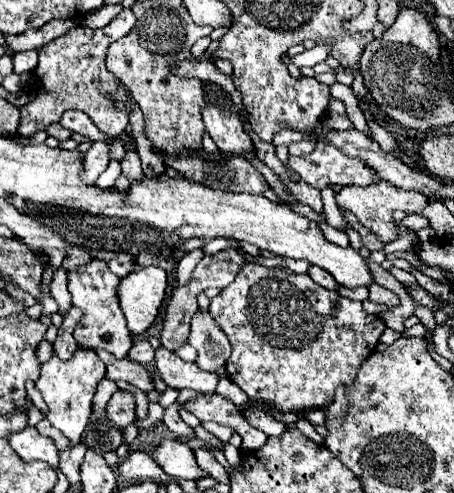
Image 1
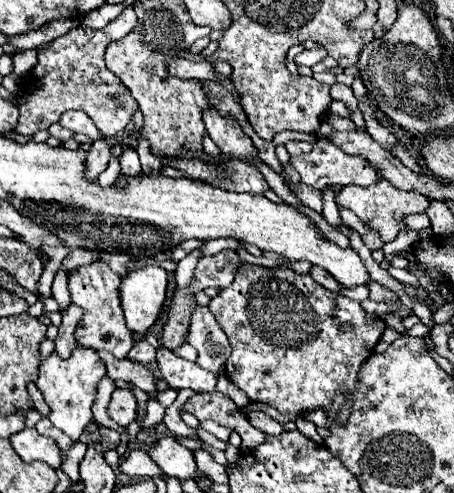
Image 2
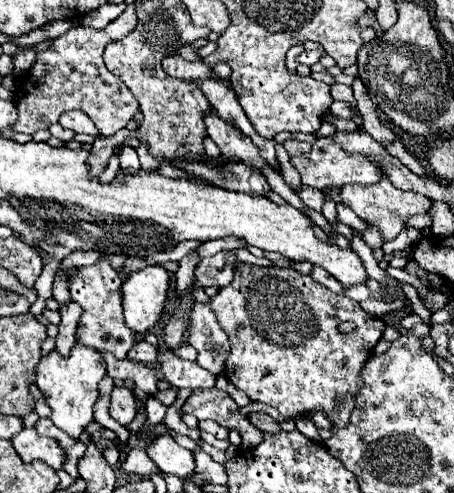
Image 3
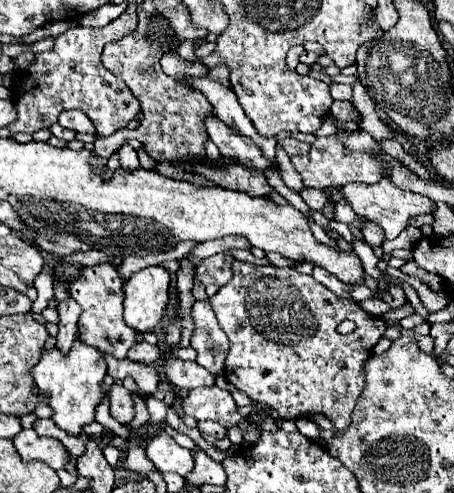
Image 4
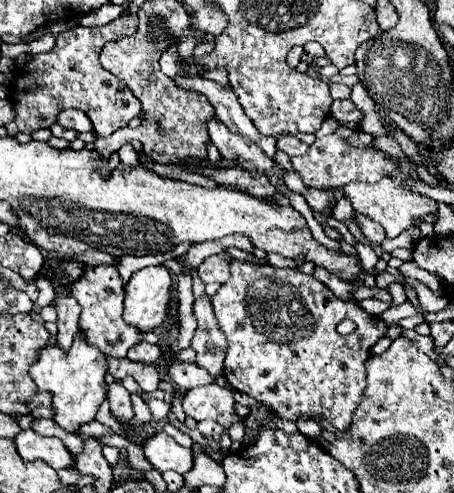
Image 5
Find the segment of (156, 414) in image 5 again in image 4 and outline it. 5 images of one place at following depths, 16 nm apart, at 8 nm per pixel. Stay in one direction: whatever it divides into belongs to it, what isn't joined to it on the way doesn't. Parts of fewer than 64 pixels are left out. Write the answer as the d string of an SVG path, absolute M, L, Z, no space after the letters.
M154 397L148 398L146 400L146 404L148 407L149 414L150 414L150 420L148 421L149 424L151 423L157 424L163 421L170 407L169 405L166 405L164 402Z

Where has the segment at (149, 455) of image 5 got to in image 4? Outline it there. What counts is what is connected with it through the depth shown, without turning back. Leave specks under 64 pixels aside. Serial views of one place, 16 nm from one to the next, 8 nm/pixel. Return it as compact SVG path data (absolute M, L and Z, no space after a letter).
M160 432L160 434L152 436L146 442L144 450L146 450L148 460L160 472L170 472L172 470L180 476L186 476L194 468L192 450L182 448L180 444L176 444L174 438L170 438L166 432Z

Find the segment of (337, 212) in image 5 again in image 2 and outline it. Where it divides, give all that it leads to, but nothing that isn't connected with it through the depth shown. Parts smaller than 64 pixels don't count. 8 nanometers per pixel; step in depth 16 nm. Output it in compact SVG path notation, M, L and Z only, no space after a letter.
M338 206L342 221L350 228L357 231L361 236L364 236L368 228L360 221L360 219L349 209Z

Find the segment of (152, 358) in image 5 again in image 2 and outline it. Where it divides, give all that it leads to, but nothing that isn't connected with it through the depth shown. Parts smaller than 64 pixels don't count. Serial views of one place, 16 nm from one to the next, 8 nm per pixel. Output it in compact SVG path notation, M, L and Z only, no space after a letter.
M140 340L132 346L132 350L128 352L128 358L140 364L152 364L156 362L156 348L152 344L148 344L146 340Z

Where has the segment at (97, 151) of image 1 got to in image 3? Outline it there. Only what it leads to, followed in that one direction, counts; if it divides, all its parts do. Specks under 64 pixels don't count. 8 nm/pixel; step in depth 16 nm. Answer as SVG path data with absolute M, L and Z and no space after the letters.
M140 127L137 130L124 128L110 138L96 138L94 140L92 150L90 150L90 160L88 160L92 176L98 176L100 172L104 172L104 168L106 168L110 156L112 156L112 150L122 146L126 142L126 138L132 138L132 132L140 132Z

